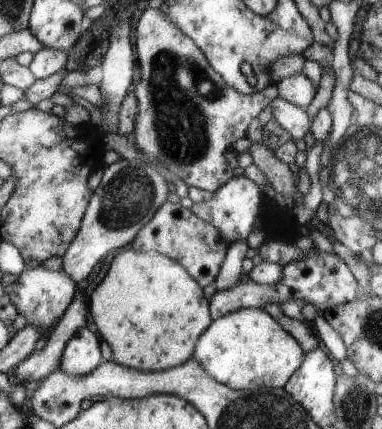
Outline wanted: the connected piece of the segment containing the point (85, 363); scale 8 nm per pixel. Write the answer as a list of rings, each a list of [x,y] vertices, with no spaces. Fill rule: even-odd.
[[[85,325],[65,345],[60,367],[71,376],[87,376],[101,364],[101,358],[99,338]]]

